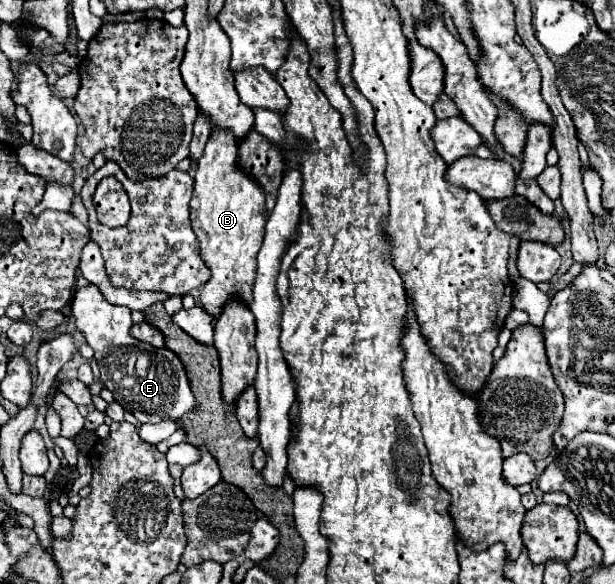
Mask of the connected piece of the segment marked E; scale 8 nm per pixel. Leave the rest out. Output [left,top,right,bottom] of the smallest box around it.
[71,284,197,424]

